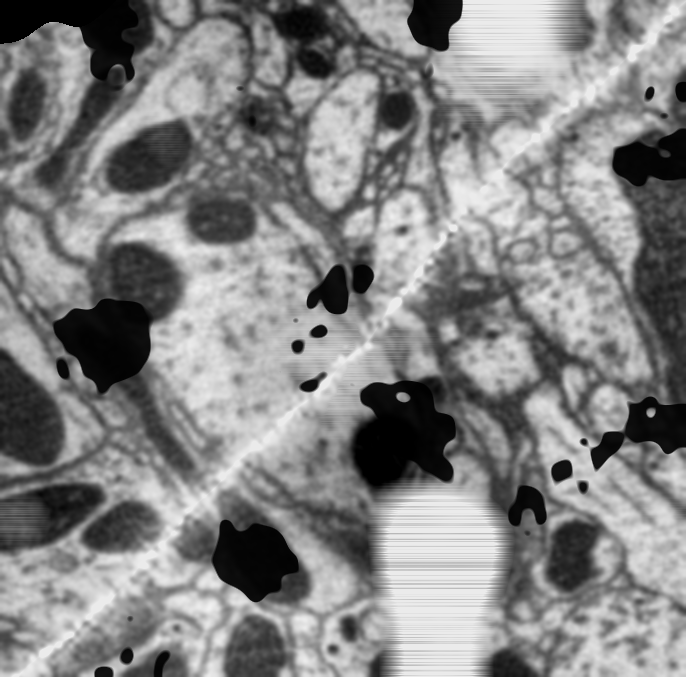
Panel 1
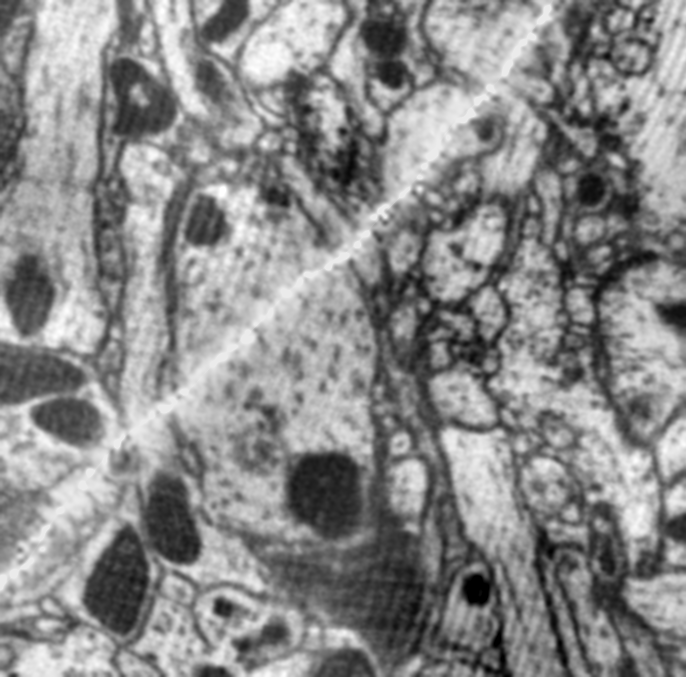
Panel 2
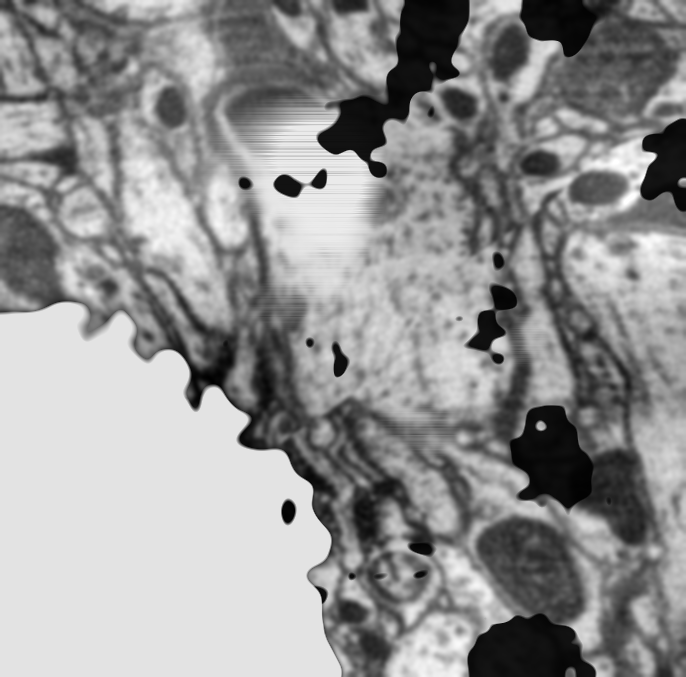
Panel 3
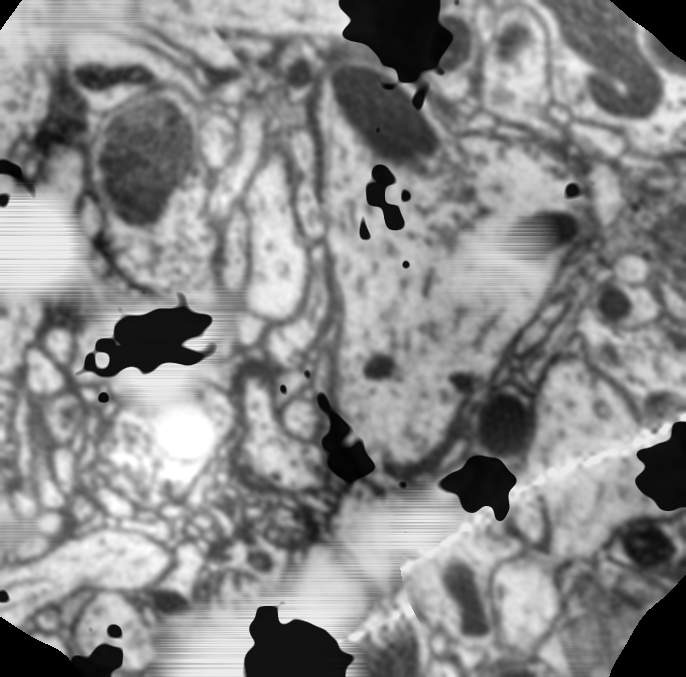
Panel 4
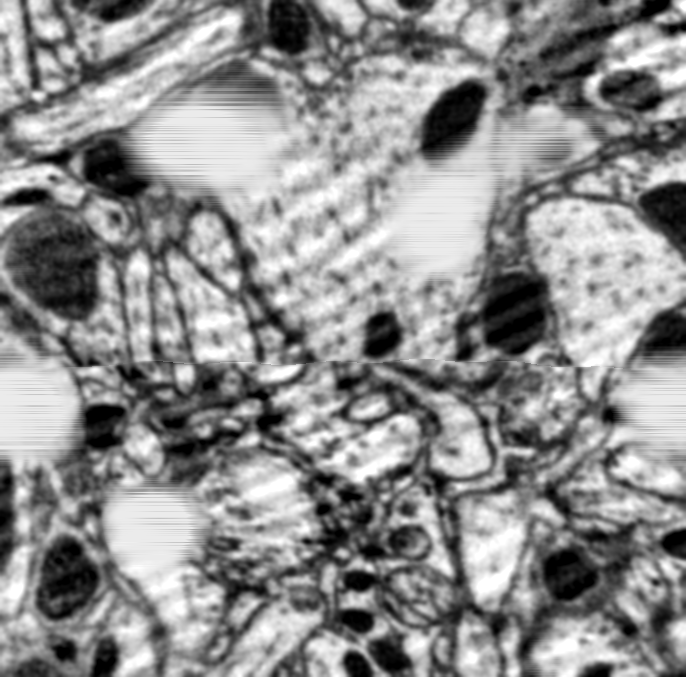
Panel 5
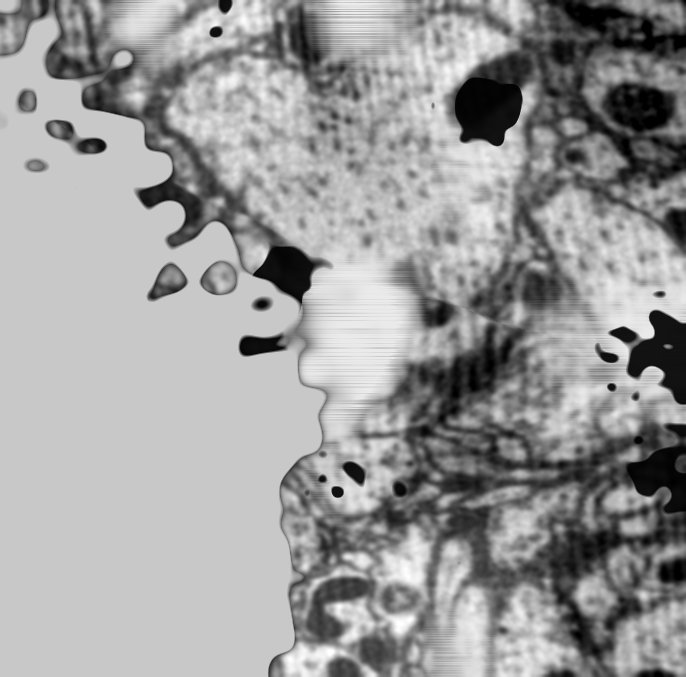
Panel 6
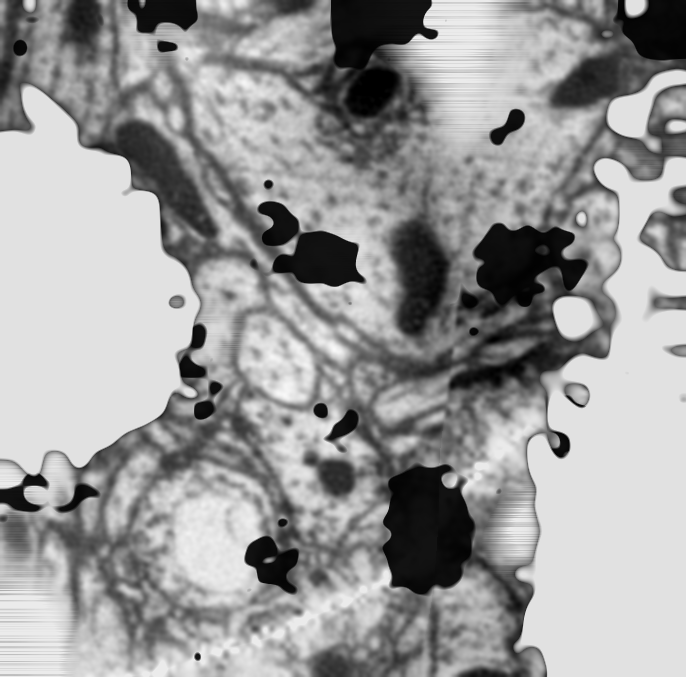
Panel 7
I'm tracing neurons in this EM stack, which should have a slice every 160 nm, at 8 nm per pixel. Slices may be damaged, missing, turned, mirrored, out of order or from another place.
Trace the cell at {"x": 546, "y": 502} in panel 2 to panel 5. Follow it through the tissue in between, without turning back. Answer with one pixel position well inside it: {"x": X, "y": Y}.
{"x": 106, "y": 217}

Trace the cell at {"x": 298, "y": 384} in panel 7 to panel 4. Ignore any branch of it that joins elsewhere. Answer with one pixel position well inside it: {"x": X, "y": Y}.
{"x": 275, "y": 290}

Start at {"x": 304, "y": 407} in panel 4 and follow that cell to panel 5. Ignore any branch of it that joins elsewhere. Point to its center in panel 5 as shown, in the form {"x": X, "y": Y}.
{"x": 374, "y": 405}

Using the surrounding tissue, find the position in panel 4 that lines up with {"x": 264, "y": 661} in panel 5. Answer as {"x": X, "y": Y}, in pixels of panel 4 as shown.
{"x": 50, "y": 590}

